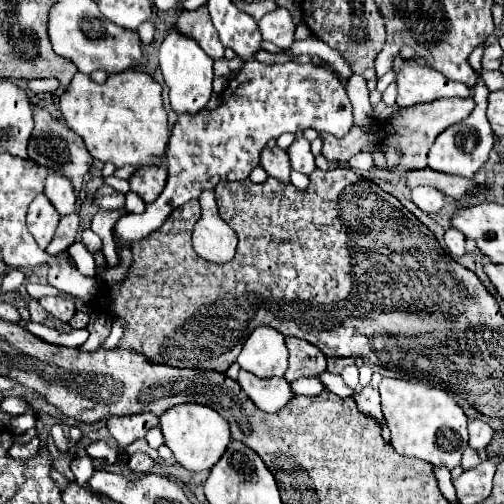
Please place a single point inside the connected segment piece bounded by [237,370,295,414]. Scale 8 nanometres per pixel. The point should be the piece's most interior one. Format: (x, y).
(270, 394)

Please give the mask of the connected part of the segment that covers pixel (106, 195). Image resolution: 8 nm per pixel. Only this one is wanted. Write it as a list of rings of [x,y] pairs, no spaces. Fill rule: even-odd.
[[[101,186],[95,194],[93,194],[93,204],[101,210],[115,210],[115,208],[123,208],[125,206],[125,194],[113,190],[111,186]]]

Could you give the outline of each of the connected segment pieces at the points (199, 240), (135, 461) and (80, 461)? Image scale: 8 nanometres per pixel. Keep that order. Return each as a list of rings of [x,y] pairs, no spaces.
[[[211,190],[203,192],[199,196],[199,204],[201,204],[201,218],[193,229],[193,250],[201,258],[217,264],[231,260],[237,248],[237,238],[235,232],[217,212],[215,194]]]
[[[135,452],[135,454],[131,456],[129,464],[131,464],[131,470],[139,470],[141,474],[151,472],[151,468],[155,466],[155,462],[153,462],[147,454],[143,454],[143,452]]]
[[[75,458],[71,462],[71,470],[75,474],[75,480],[83,488],[87,488],[87,478],[91,478],[91,474],[93,474],[93,462],[91,462],[91,458]]]

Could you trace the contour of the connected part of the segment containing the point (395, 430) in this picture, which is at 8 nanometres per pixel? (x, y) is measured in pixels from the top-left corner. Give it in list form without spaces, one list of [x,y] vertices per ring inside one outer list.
[[[383,377],[379,384],[383,416],[391,430],[391,446],[403,454],[425,460],[433,466],[455,468],[467,448],[467,416],[445,388],[435,388],[409,380]]]

